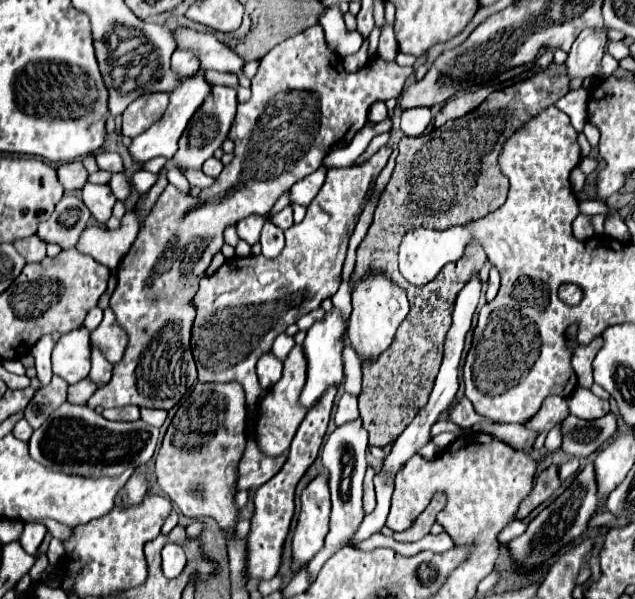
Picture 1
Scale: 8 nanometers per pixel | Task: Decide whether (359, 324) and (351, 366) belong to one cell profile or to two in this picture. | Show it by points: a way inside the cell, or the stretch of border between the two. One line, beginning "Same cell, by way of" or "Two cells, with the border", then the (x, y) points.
Two cells, with the border (348, 330), (350, 343), (352, 344), (352, 347), (354, 347), (354, 349), (358, 352), (358, 355), (360, 356), (360, 359), (362, 361)

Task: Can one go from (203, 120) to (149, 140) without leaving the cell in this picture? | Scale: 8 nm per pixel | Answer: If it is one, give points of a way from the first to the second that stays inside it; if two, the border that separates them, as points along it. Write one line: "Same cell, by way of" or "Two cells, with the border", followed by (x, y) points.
Two cells, with the border (169, 160), (179, 149), (180, 137), (184, 134), (191, 118), (200, 109), (201, 104), (204, 104), (204, 101), (210, 96), (213, 86)

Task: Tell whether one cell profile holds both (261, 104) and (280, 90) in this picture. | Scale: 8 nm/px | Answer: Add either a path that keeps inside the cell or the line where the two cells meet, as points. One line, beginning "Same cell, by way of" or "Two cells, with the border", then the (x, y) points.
Same cell, by way of (268, 94)

